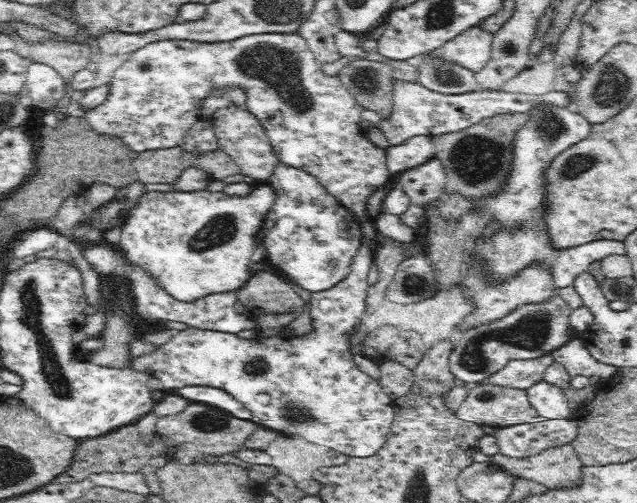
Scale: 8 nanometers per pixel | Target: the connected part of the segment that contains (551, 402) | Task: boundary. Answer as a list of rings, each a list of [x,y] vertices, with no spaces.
[[[542,379],[525,390],[536,412],[545,417],[546,420],[573,418],[574,413],[572,413],[567,401],[569,394],[563,389],[550,385]]]

